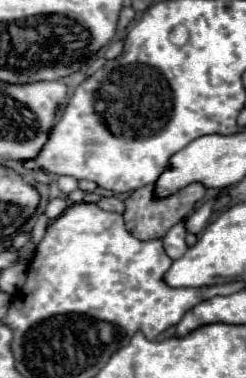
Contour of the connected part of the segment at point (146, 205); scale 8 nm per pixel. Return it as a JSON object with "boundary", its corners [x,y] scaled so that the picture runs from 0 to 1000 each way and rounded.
{"boundary":[[[805,481],[748,492],[740,503],[724,503],[715,513],[683,519],[683,524],[634,524],[626,519],[626,487],[577,492],[553,508],[537,508],[537,519],[504,534],[512,540],[512,561],[504,561],[504,582],[512,582],[512,603],[569,635],[626,635],[626,630],[667,630],[667,619],[740,577],[756,577],[764,566],[780,566],[789,545],[805,540],[805,529],[821,529],[837,513],[837,497]]]}

